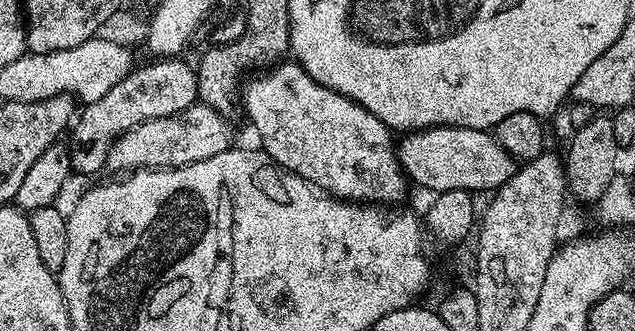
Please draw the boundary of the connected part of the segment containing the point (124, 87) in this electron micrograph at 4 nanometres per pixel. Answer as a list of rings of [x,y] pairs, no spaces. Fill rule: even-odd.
[[[155,58],[150,62],[152,64],[147,64],[144,68],[136,67],[125,78],[121,78],[121,82],[117,82],[117,86],[113,86],[113,90],[109,90],[105,98],[97,98],[97,102],[86,105],[78,113],[70,133],[71,140],[69,139],[71,167],[76,173],[80,172],[83,176],[95,176],[99,171],[102,173],[107,166],[109,150],[113,142],[121,138],[121,134],[133,130],[133,126],[141,126],[141,122],[149,122],[153,118],[169,118],[196,103],[199,95],[199,77],[192,65],[190,68],[183,58]]]

